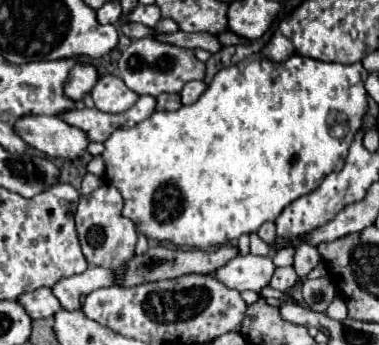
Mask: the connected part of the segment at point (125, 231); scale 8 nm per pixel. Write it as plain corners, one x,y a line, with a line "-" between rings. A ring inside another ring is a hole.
104,183
90,195
80,197
78,209
76,209
76,231
78,231
82,253
90,267
104,265
108,269
118,269
120,265
124,265
134,257
134,245
138,239
138,233
132,221
122,217
120,209
122,209
120,191
110,183

